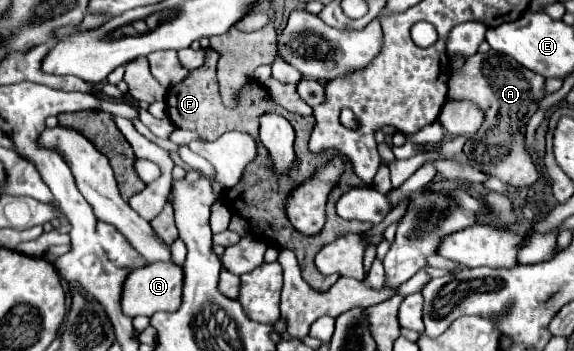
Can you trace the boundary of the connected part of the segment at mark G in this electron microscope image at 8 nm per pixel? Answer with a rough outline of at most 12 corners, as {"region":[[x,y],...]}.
{"region":[[148,263],[124,283],[122,311],[152,317],[182,301],[182,267]]}

